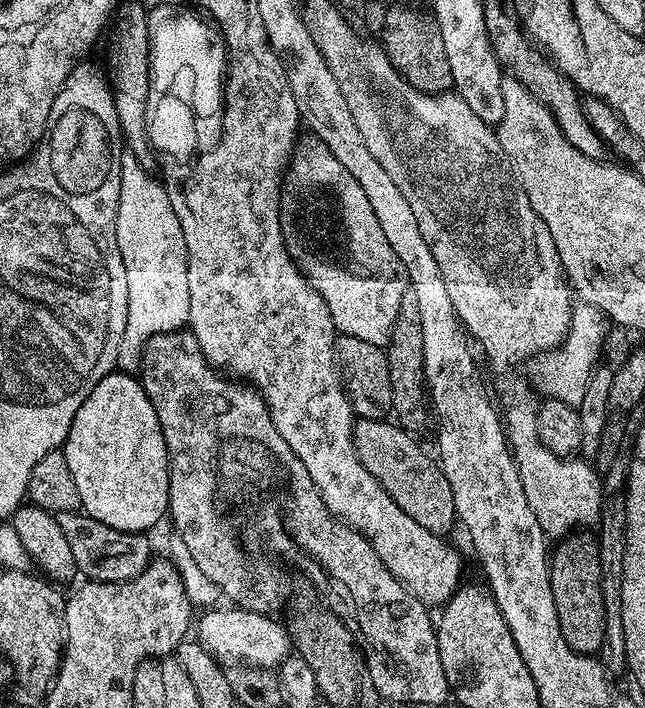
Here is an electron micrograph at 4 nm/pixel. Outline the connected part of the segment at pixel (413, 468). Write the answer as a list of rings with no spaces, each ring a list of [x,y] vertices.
[[[388,420],[355,421],[352,430],[352,441],[356,453],[360,455],[362,466],[374,474],[374,478],[418,522],[418,526],[426,526],[436,536],[447,537],[448,531],[457,527],[458,521],[454,510],[454,494],[450,491],[450,482],[446,482],[446,474],[440,469],[439,463],[424,453],[417,437]]]

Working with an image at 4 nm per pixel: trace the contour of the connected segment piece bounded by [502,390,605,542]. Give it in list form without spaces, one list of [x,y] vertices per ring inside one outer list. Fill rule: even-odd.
[[[535,391],[508,392],[504,396],[502,407],[502,423],[506,429],[508,447],[518,466],[518,474],[522,478],[522,490],[526,490],[526,502],[530,510],[534,510],[534,518],[538,518],[538,526],[542,526],[545,537],[549,541],[559,542],[566,536],[581,530],[592,530],[599,525],[600,511],[605,496],[605,481],[591,468],[584,458],[563,458],[555,456],[538,438],[538,396]]]

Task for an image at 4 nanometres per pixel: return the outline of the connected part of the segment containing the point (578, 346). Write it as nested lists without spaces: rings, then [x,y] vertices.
[[[583,302],[577,303],[572,309],[572,329],[568,332],[568,336],[564,340],[563,345],[547,354],[541,355],[533,363],[537,363],[532,368],[532,380],[536,383],[534,385],[535,391],[541,397],[549,400],[557,400],[558,402],[566,402],[566,406],[579,409],[582,398],[586,394],[586,386],[590,386],[592,372],[601,363],[600,351],[604,348],[604,335],[607,334],[608,328],[610,329],[608,317],[603,316],[594,306]]]

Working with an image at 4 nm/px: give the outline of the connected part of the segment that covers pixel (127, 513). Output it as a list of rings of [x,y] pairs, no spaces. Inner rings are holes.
[[[113,370],[102,378],[102,382],[98,382],[98,386],[94,386],[94,390],[90,390],[86,402],[82,402],[82,406],[78,406],[78,414],[74,414],[74,422],[70,422],[70,430],[67,438],[64,439],[62,451],[66,458],[66,466],[70,466],[70,475],[74,478],[74,486],[78,486],[80,508],[85,515],[104,522],[114,530],[133,533],[147,533],[148,528],[154,527],[160,519],[165,519],[168,510],[168,451],[166,442],[162,438],[162,426],[159,425],[158,414],[154,414],[154,406],[135,375]]]

